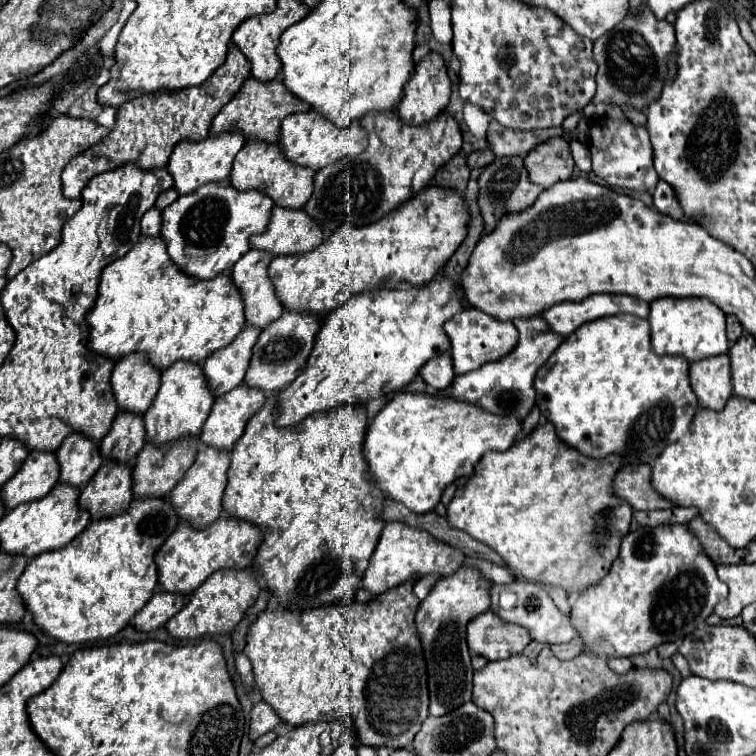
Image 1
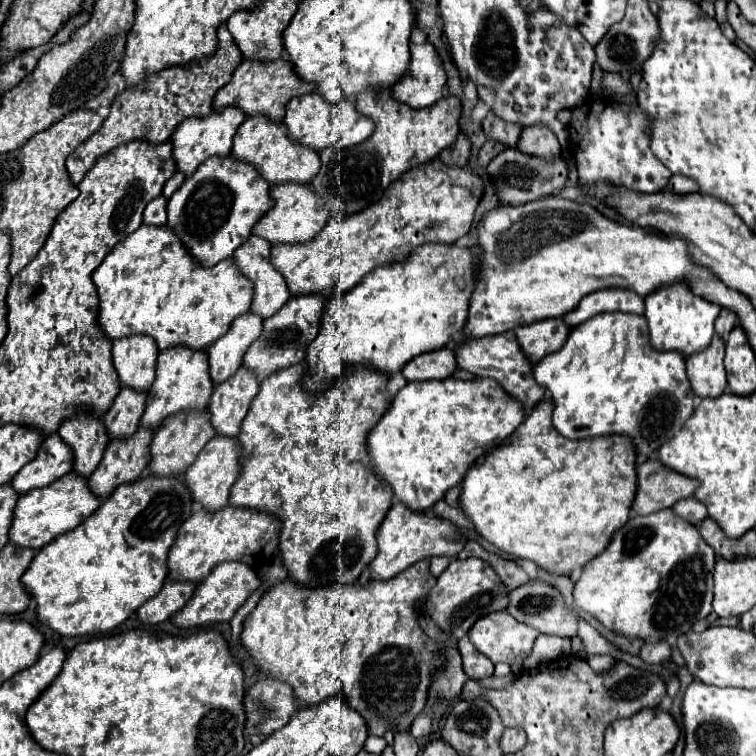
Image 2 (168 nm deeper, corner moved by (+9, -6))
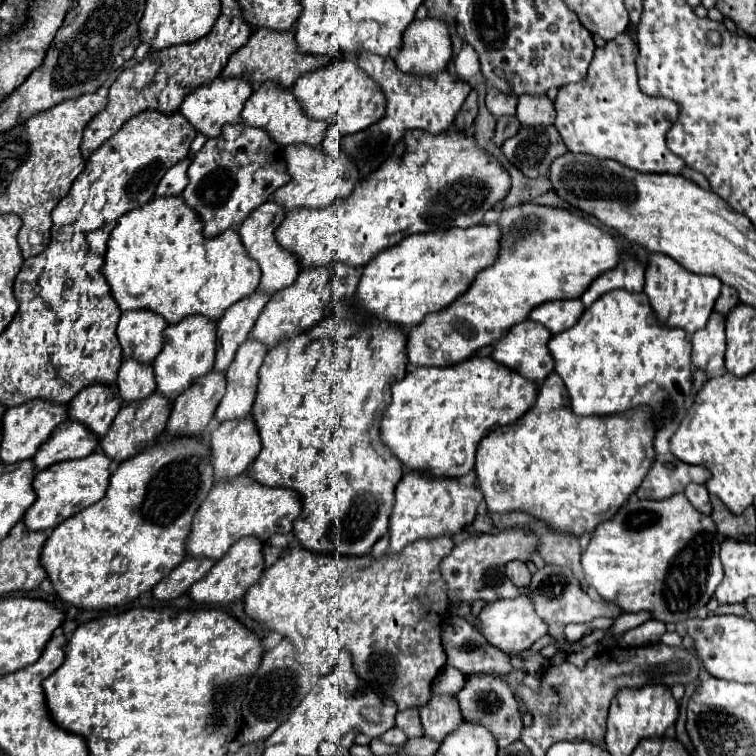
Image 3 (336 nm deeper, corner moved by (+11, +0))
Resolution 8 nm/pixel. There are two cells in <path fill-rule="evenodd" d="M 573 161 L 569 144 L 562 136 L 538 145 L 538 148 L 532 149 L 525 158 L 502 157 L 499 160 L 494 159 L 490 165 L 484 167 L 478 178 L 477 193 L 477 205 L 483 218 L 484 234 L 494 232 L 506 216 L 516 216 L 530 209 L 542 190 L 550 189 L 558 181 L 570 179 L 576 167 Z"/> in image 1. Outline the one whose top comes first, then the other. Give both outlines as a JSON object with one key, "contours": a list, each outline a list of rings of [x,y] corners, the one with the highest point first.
{"contours":[[[[554,137],[532,149],[524,158],[528,181],[539,188],[550,189],[551,186],[570,179],[575,166],[569,144],[562,137]]],[[[521,157],[494,159],[490,165],[483,168],[478,179],[479,193],[477,193],[477,205],[483,218],[484,234],[494,232],[494,229],[498,228],[499,223],[506,216],[516,216],[519,213],[526,212],[531,205],[535,204],[539,194],[542,193],[542,188],[539,188],[539,185],[534,185],[528,181],[524,158]]]]}

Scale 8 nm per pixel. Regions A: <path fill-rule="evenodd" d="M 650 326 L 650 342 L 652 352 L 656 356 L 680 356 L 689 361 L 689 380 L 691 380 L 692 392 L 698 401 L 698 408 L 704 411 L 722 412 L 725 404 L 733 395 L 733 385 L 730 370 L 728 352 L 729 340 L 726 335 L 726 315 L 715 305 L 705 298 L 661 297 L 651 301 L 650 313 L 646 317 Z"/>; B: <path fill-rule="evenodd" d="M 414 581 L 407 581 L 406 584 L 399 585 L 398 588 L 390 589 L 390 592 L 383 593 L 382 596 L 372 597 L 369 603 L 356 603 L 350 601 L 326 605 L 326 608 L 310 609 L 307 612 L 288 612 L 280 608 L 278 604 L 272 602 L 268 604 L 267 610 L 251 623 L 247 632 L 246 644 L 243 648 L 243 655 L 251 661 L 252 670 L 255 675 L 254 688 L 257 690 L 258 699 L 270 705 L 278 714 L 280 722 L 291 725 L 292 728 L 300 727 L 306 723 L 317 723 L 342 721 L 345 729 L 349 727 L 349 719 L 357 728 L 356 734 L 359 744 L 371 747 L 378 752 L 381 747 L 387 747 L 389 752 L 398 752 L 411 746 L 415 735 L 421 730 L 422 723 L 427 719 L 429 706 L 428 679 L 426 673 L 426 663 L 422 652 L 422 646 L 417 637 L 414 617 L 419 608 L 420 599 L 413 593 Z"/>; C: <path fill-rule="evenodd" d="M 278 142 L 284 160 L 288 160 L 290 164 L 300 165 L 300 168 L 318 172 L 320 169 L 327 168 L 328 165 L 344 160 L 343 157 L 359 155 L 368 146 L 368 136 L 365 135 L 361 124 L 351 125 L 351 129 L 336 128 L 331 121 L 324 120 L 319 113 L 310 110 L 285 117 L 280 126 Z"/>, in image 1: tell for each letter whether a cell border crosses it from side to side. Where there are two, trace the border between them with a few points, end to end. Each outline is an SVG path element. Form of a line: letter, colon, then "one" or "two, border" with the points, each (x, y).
A: two, border (727, 354), (711, 356), (690, 364)
B: one
C: one

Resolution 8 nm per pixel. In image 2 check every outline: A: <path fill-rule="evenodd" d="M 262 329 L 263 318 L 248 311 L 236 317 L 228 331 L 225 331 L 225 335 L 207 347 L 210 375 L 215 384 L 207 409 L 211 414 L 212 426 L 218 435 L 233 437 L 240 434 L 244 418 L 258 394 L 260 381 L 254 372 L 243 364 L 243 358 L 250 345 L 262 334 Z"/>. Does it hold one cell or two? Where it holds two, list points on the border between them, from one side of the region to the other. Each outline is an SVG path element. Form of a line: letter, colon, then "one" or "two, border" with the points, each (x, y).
A: two, border (243, 364), (228, 378), (215, 385)

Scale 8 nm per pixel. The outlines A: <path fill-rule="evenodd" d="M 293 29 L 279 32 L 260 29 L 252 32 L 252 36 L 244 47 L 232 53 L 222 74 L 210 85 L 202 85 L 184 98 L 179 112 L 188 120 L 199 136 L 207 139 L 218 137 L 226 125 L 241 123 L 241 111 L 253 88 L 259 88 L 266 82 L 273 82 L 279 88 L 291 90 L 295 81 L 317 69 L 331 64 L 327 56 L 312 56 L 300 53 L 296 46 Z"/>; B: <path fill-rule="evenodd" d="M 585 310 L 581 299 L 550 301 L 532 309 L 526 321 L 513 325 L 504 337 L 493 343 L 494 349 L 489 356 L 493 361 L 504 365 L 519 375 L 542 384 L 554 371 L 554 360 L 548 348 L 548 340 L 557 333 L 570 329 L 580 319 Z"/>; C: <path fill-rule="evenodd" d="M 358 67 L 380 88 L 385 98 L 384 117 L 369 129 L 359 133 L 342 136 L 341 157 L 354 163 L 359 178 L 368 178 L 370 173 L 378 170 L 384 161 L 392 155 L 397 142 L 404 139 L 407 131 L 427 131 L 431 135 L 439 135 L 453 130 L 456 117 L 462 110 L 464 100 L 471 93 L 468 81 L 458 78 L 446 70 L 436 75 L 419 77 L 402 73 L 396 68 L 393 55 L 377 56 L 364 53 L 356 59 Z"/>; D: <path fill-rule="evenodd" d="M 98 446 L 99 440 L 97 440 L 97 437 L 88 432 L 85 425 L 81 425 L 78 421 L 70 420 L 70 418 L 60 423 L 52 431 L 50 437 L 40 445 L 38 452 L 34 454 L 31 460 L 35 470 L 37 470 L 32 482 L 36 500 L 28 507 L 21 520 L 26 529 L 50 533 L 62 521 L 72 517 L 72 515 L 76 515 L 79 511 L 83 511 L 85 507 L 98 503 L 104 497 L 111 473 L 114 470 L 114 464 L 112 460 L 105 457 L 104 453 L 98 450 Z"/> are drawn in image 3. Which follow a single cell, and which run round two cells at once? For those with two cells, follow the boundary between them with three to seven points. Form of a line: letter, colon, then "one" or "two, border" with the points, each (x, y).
A: two, border (219, 76), (240, 77), (253, 87)
B: two, border (527, 320), (541, 324), (553, 335)
C: one
D: two, border (98, 450), (80, 458), (61, 460), (37, 471)

